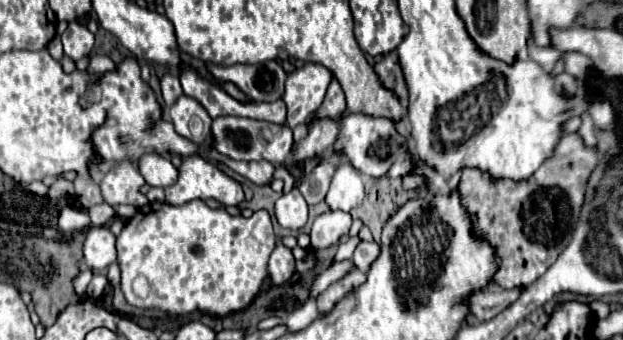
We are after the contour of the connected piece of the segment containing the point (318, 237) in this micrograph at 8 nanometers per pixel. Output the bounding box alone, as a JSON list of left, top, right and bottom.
[311,211,351,249]

